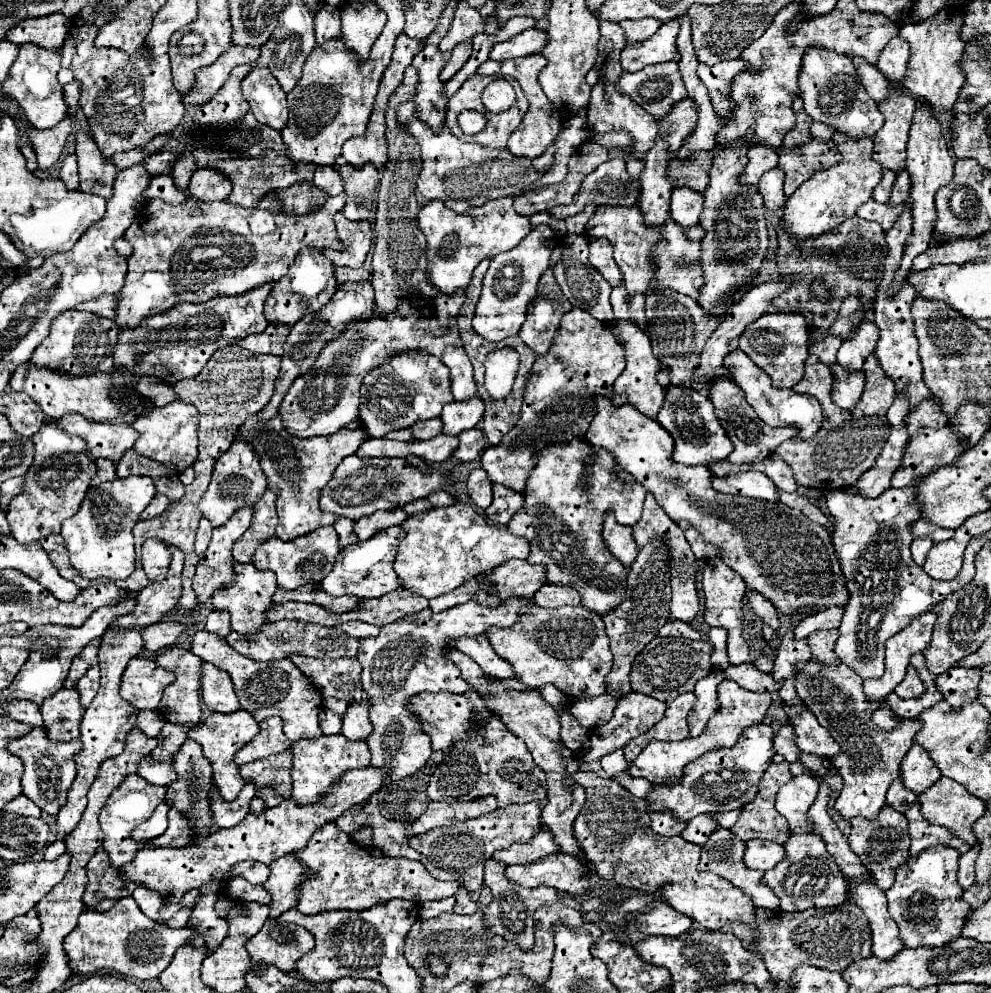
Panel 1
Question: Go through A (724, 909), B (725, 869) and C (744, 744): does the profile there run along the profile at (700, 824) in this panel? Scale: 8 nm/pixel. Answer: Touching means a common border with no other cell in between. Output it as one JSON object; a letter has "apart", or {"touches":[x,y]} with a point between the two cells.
{"A":{"touches":[688,841]},"B":{"touches":[712,832]},"C":{"touches":[700,814]}}

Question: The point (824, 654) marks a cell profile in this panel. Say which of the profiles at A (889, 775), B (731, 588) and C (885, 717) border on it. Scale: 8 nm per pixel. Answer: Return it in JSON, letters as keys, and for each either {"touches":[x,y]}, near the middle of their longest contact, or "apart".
{"A":{"touches":[823,663]},"B":"apart","C":"apart"}

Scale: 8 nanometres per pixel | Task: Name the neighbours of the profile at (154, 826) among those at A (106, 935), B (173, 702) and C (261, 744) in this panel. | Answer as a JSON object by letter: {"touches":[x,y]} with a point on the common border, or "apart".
{"A":"apart","B":"apart","C":"apart"}

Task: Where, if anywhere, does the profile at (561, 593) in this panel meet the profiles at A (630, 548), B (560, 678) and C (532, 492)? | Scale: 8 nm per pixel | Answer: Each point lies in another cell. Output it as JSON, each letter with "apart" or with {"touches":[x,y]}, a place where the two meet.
{"A":"apart","B":{"touches":[556,607]},"C":{"touches":[568,587]}}

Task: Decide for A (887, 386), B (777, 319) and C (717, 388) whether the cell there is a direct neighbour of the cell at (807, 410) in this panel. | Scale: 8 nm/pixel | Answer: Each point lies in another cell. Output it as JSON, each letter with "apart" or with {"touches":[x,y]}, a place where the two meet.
{"A":{"touches":[821,412]},"B":{"touches":[763,370]},"C":{"touches":[755,411]}}

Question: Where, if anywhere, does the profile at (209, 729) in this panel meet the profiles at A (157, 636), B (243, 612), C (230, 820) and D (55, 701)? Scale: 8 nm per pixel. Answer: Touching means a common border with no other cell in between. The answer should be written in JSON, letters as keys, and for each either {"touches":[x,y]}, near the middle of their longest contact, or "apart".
{"A":"apart","B":"apart","C":{"touches":[225,798]},"D":"apart"}

